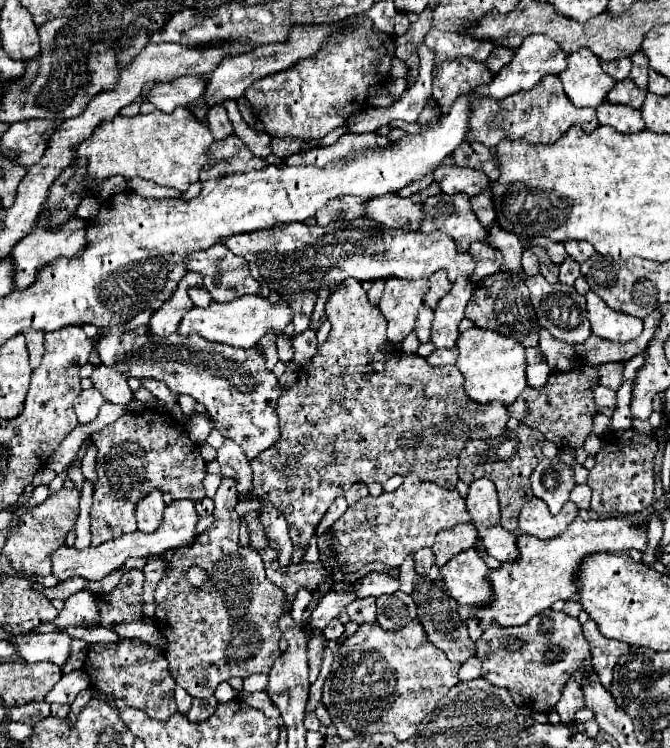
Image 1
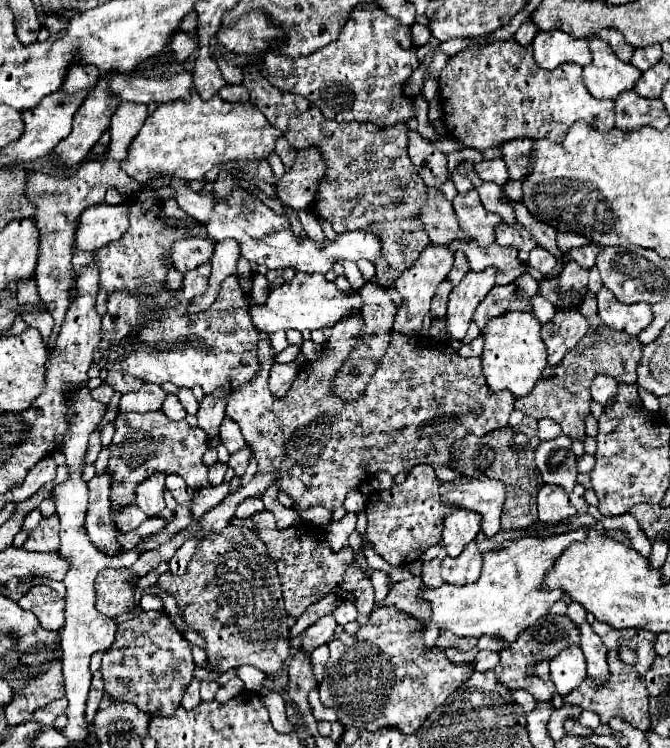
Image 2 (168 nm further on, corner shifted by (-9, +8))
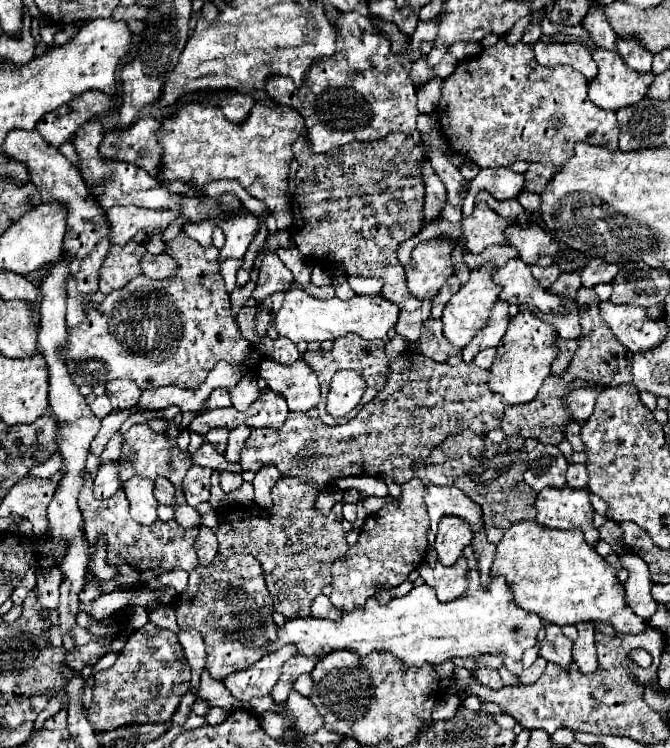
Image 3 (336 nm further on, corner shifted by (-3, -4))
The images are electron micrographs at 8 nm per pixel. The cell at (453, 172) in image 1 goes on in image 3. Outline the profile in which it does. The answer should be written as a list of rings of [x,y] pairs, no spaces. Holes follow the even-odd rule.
[[[491,168],[491,170],[481,170],[473,180],[471,180],[471,190],[467,194],[462,204],[463,217],[471,216],[471,210],[475,207],[475,197],[479,190],[491,192],[497,200],[509,200],[517,198],[523,190],[525,178],[519,172],[513,172],[509,168]]]

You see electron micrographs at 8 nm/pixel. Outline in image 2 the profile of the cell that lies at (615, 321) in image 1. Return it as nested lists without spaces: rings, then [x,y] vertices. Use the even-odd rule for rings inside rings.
[[[601,288],[597,292],[597,316],[605,326],[615,328],[619,332],[627,332],[631,336],[637,336],[653,320],[651,306],[623,304],[615,300],[615,296],[607,292],[607,288]]]

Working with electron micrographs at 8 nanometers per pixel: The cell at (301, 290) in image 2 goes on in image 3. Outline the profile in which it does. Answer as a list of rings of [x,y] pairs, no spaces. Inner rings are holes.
[[[289,290],[279,312],[275,312],[275,326],[279,336],[287,336],[291,342],[313,342],[313,340],[337,340],[349,332],[365,338],[377,340],[385,338],[387,332],[397,324],[401,308],[387,300],[385,296],[353,296],[351,300],[317,300],[303,290]]]

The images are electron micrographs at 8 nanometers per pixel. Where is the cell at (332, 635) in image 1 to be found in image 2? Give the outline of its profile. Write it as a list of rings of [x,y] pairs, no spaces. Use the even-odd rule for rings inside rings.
[[[343,600],[343,602],[337,606],[337,610],[333,612],[337,624],[341,624],[341,626],[345,626],[347,622],[353,622],[353,620],[357,618],[357,614],[359,614],[359,612],[357,612],[355,604],[349,602],[349,600]]]

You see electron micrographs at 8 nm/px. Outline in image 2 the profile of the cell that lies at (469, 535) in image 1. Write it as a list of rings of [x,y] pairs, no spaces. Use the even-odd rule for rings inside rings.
[[[459,508],[447,514],[443,524],[443,546],[451,558],[459,556],[463,548],[475,540],[481,530],[481,516],[477,512]]]

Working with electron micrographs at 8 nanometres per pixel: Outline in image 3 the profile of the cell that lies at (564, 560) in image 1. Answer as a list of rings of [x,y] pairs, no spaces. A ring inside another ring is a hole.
[[[467,572],[467,590],[451,602],[435,600],[433,588],[427,584],[415,586],[407,596],[379,604],[375,596],[367,598],[363,608],[351,612],[343,610],[341,620],[321,620],[321,618],[285,618],[285,626],[277,628],[277,640],[265,644],[267,652],[275,652],[285,644],[293,644],[297,654],[303,656],[327,656],[337,650],[351,650],[359,656],[375,652],[395,654],[405,668],[421,664],[441,664],[451,658],[479,656],[485,652],[505,652],[505,668],[513,676],[521,676],[523,664],[521,656],[527,648],[537,642],[541,630],[541,620],[513,604],[513,592],[505,584],[503,576],[491,580],[489,590],[479,586],[479,572]]]

